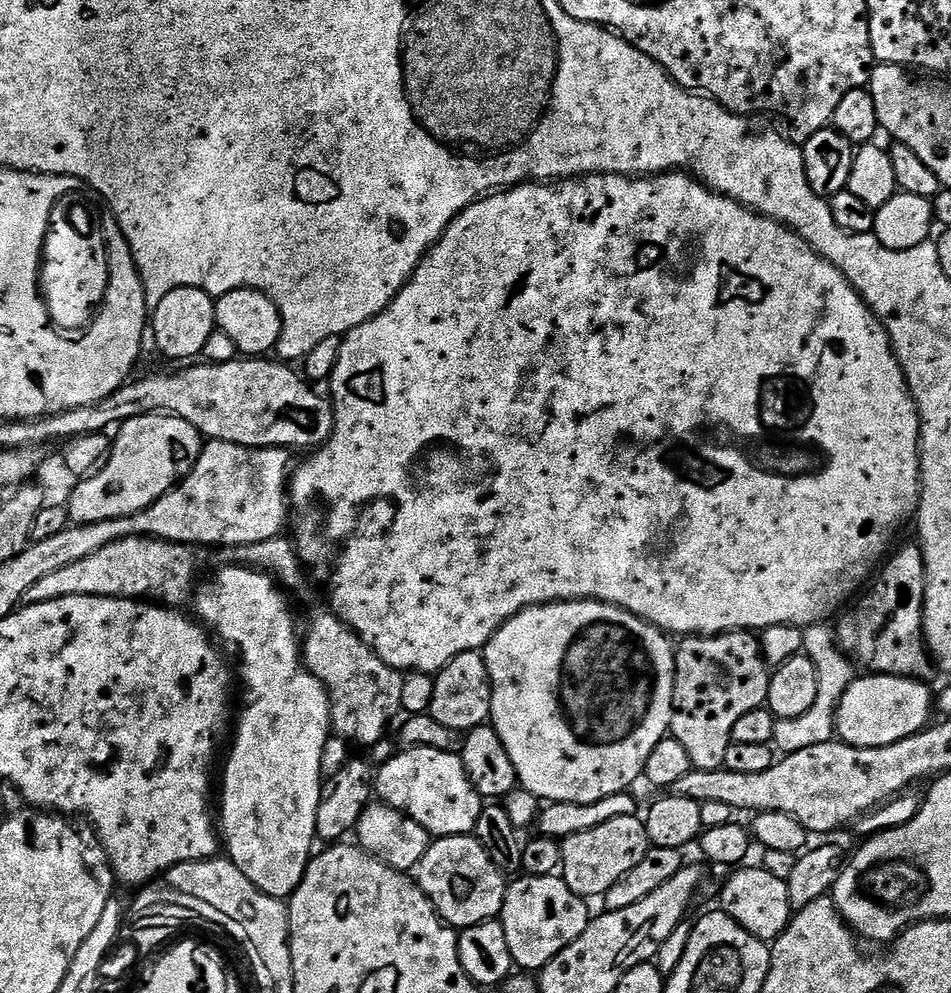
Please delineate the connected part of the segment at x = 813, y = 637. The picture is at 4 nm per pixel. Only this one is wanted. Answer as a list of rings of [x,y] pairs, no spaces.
[[[827,623],[810,624],[804,629],[803,655],[808,656],[810,662],[814,662],[814,670],[818,670],[818,698],[814,698],[814,706],[810,706],[802,718],[776,721],[774,748],[777,753],[806,750],[806,746],[818,746],[833,739],[836,707],[842,702],[842,694],[846,694],[853,682],[854,665],[834,643],[833,629],[828,627]]]

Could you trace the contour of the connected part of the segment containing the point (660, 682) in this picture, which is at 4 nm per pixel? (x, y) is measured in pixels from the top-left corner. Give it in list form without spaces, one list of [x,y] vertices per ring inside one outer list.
[[[558,600],[554,604],[539,604],[533,608],[523,608],[518,615],[512,616],[494,633],[482,649],[488,677],[492,683],[491,727],[495,728],[514,770],[519,787],[525,788],[542,802],[561,804],[589,804],[602,798],[610,798],[619,792],[627,792],[644,775],[646,758],[650,758],[654,746],[662,742],[672,728],[672,699],[676,681],[676,653],[669,637],[641,616],[619,608],[617,604],[604,604],[600,600]]]

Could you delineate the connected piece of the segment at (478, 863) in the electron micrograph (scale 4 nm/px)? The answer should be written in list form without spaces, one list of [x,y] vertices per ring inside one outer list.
[[[472,834],[441,836],[433,839],[432,845],[422,858],[420,867],[415,869],[414,876],[420,889],[428,895],[428,901],[436,907],[441,921],[456,930],[463,930],[487,920],[497,919],[504,905],[504,896],[508,893],[505,873],[501,872],[498,866],[494,866],[490,854],[486,854],[484,847]]]

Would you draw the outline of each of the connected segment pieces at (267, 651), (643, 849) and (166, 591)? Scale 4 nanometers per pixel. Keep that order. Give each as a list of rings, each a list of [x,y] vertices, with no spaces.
[[[248,566],[236,567],[240,568],[222,569],[209,584],[201,583],[194,596],[195,615],[221,641],[224,639],[226,643],[233,644],[240,651],[240,660],[244,663],[240,676],[238,672],[239,683],[240,680],[244,683],[244,709],[236,720],[236,737],[232,740],[224,773],[220,780],[218,776],[218,832],[227,859],[239,866],[242,874],[254,882],[259,892],[288,898],[302,882],[308,861],[314,855],[312,843],[318,840],[316,823],[326,779],[324,751],[328,748],[328,736],[332,732],[332,701],[324,683],[304,666],[302,636],[299,631],[296,633],[296,616],[292,613],[291,602],[284,597],[285,589],[267,571],[253,570]]]
[[[639,815],[623,816],[622,818],[610,818],[610,822],[602,822],[602,826],[594,826],[590,830],[582,830],[582,834],[570,834],[560,845],[562,850],[562,862],[560,872],[574,890],[574,894],[585,898],[602,898],[642,858],[646,858],[650,845],[648,843],[648,831],[643,819]]]
[[[130,536],[115,540],[88,558],[82,558],[40,579],[26,592],[23,603],[40,604],[42,601],[66,596],[122,596],[159,598],[168,606],[184,606],[180,604],[187,600],[189,603],[197,583],[196,556],[192,552],[195,551],[187,544],[153,540],[150,536]]]

